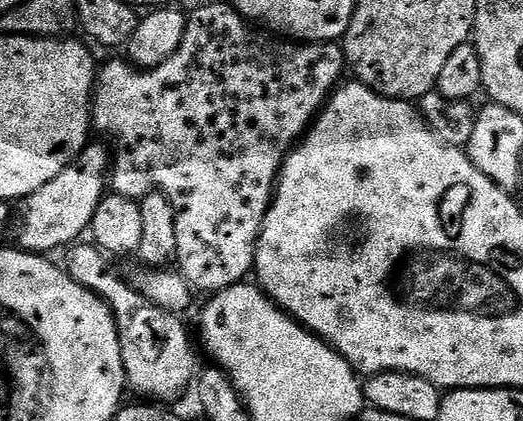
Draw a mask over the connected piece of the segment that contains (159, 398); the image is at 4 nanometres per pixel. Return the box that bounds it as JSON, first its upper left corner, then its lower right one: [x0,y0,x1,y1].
[63,241,199,405]

